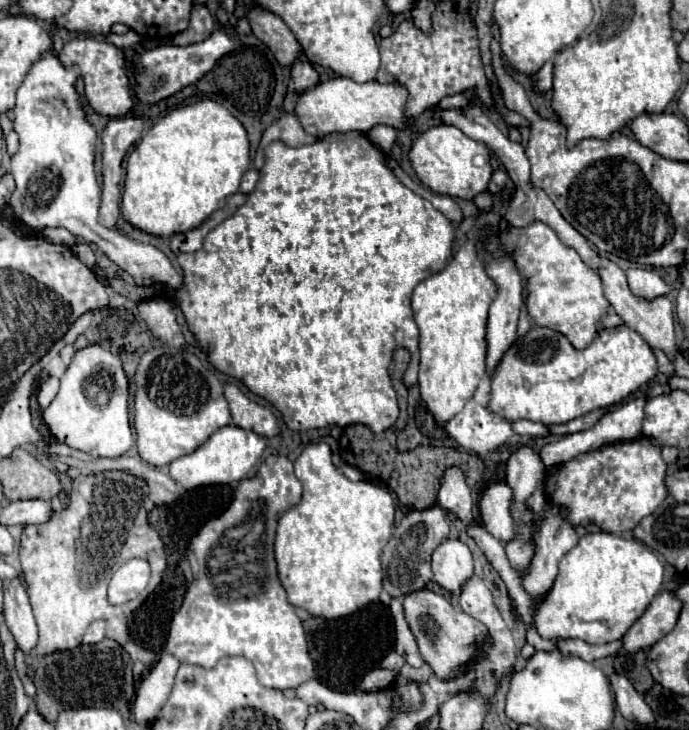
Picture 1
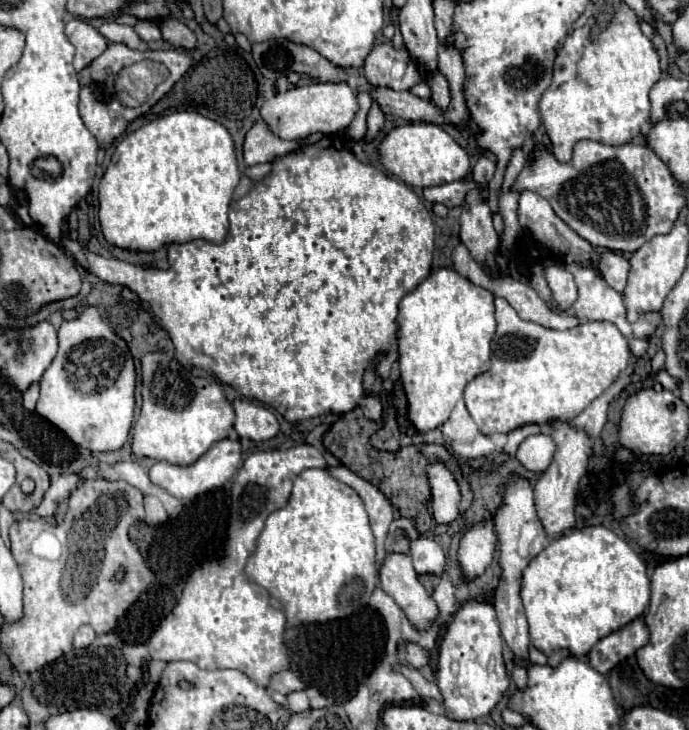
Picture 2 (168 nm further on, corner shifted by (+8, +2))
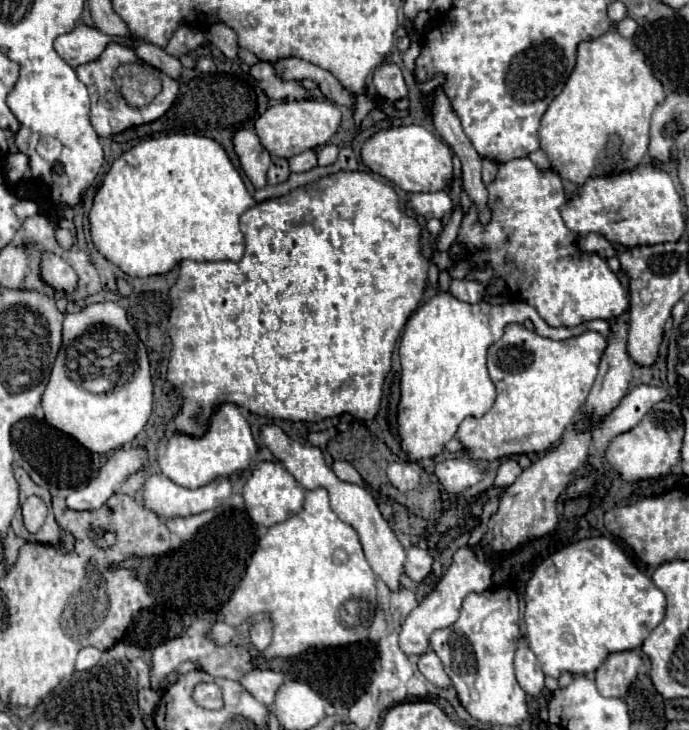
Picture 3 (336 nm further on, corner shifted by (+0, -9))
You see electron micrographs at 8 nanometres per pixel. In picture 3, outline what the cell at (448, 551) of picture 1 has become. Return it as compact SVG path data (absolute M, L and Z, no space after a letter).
M423 548L407 550L407 576L413 582L421 582L433 570L433 556Z

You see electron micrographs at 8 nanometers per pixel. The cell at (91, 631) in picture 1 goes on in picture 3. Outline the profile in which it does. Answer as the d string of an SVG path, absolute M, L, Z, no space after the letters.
M87 646L87 648L81 648L79 654L77 654L77 662L75 662L75 670L89 670L93 668L101 658L101 650L93 648L93 646Z

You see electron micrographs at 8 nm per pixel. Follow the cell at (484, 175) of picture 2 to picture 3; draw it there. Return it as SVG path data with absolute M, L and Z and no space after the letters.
M483 160L483 182L485 184L491 184L497 176L497 170L499 170L499 164L493 162L493 160Z

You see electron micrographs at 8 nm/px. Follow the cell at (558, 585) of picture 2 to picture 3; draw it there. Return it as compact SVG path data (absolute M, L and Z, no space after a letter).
M587 538L569 544L545 558L533 572L525 588L525 626L527 642L543 666L543 672L559 678L561 672L587 674L595 672L611 652L641 648L643 640L655 630L665 616L665 596L655 588L633 560L609 538Z

